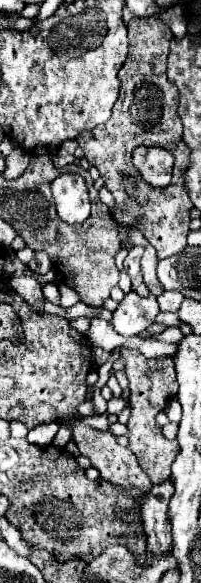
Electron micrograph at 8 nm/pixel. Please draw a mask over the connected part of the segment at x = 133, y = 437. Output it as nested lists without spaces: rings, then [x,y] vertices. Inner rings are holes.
[[[123,349],[121,357],[125,359],[125,373],[127,373],[129,391],[131,391],[131,397],[129,397],[131,419],[127,423],[129,449],[135,453],[139,467],[143,467],[143,471],[147,471],[149,479],[153,483],[161,483],[167,479],[167,475],[171,471],[171,463],[179,451],[177,441],[169,441],[161,433],[161,427],[155,421],[157,413],[163,411],[167,401],[173,399],[177,395],[177,389],[179,389],[177,379],[175,379],[175,371],[173,371],[173,359],[169,355],[163,355],[157,359],[147,359],[139,351],[129,351],[129,349]]]

